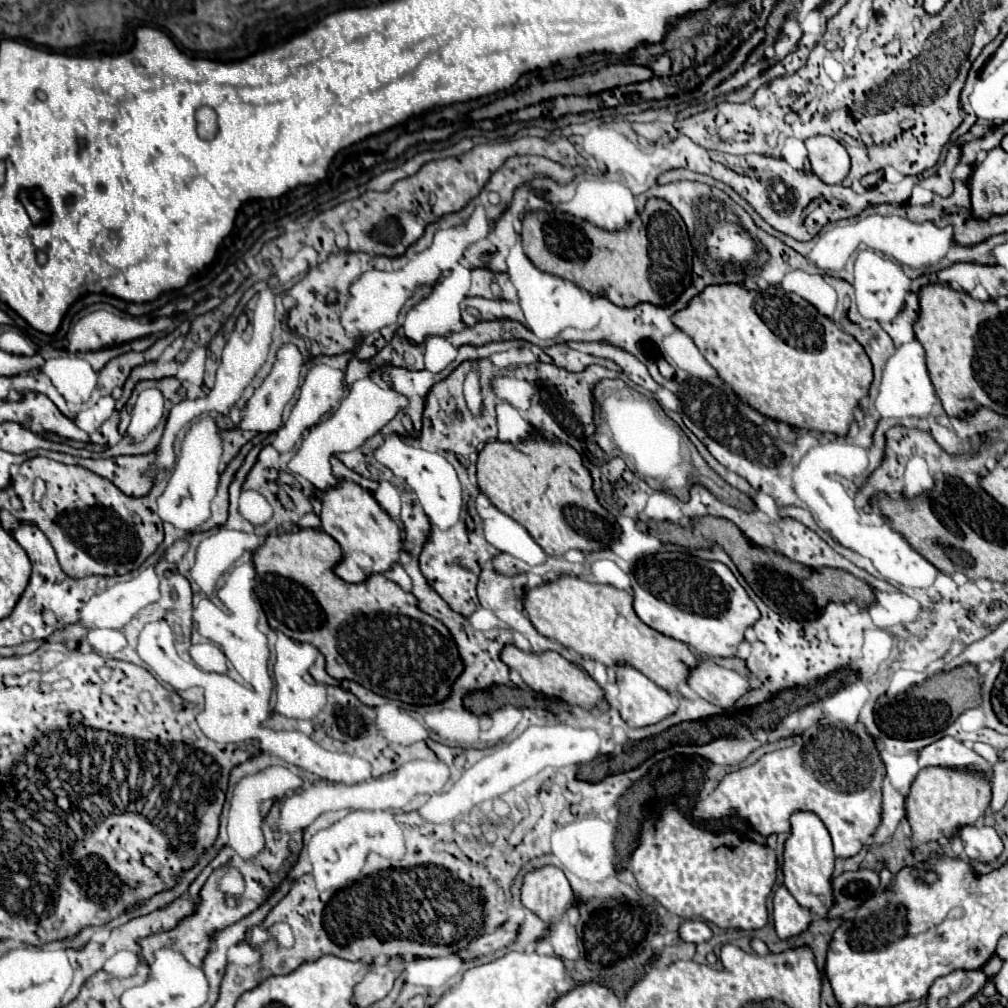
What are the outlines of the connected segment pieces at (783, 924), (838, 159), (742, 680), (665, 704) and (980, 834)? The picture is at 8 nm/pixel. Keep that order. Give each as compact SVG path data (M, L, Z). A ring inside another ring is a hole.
M780 887L774 895L774 929L780 939L790 939L804 933L812 923L812 917L802 909L786 887Z
M816 135L806 139L812 173L826 185L840 185L850 171L850 157L846 149L832 137Z
M702 659L690 671L688 687L696 691L702 699L722 709L732 707L738 699L742 699L748 691L752 691L752 683L744 675Z
M616 667L620 715L630 727L648 727L668 719L678 709L678 699L632 667Z
M968 825L960 831L962 841L966 843L964 851L970 859L980 863L990 863L1002 855L1002 841L992 827L976 827Z

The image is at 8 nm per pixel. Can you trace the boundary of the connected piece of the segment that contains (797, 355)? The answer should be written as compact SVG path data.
M710 285L684 311L674 315L674 323L692 337L704 359L750 407L774 421L844 437L854 423L854 411L860 407L860 399L868 395L872 363L862 345L832 319L820 315L808 301L786 293L782 287L750 291L740 285Z

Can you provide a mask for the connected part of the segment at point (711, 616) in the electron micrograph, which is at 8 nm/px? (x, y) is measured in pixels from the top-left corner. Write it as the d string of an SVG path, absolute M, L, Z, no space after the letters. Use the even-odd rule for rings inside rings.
M656 553L636 563L630 569L630 579L634 589L636 615L658 633L694 647L700 655L734 657L738 645L744 641L746 627L754 625L760 619L758 607L748 597L746 589L738 583L734 573L726 565L716 561L704 561L688 553Z

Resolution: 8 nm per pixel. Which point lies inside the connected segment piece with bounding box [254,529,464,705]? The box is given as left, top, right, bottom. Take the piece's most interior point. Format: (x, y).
(374, 633)

